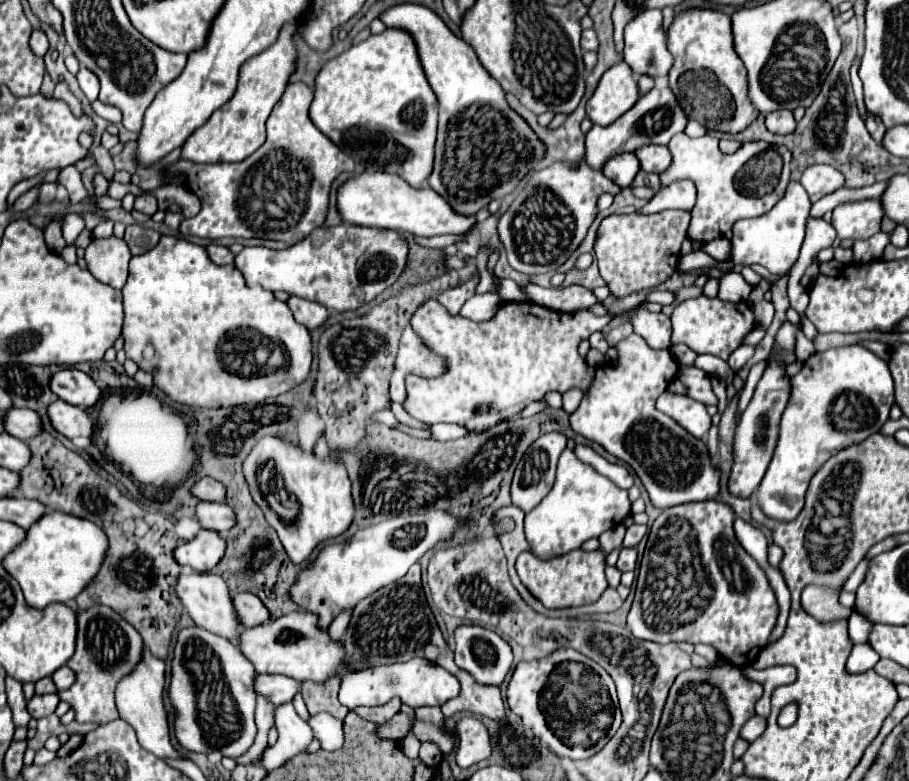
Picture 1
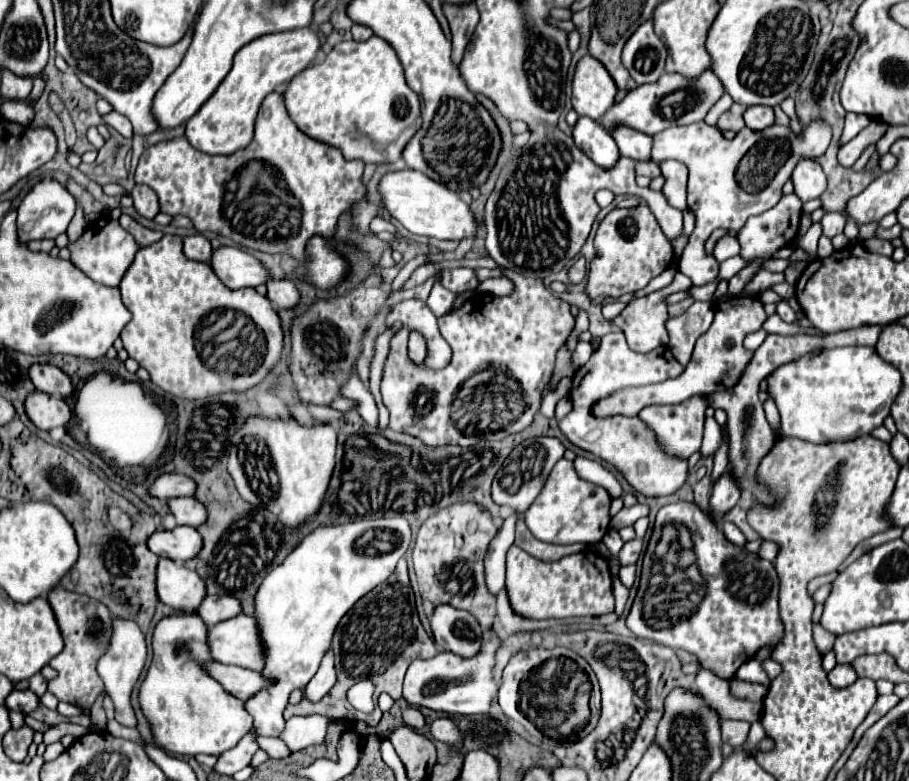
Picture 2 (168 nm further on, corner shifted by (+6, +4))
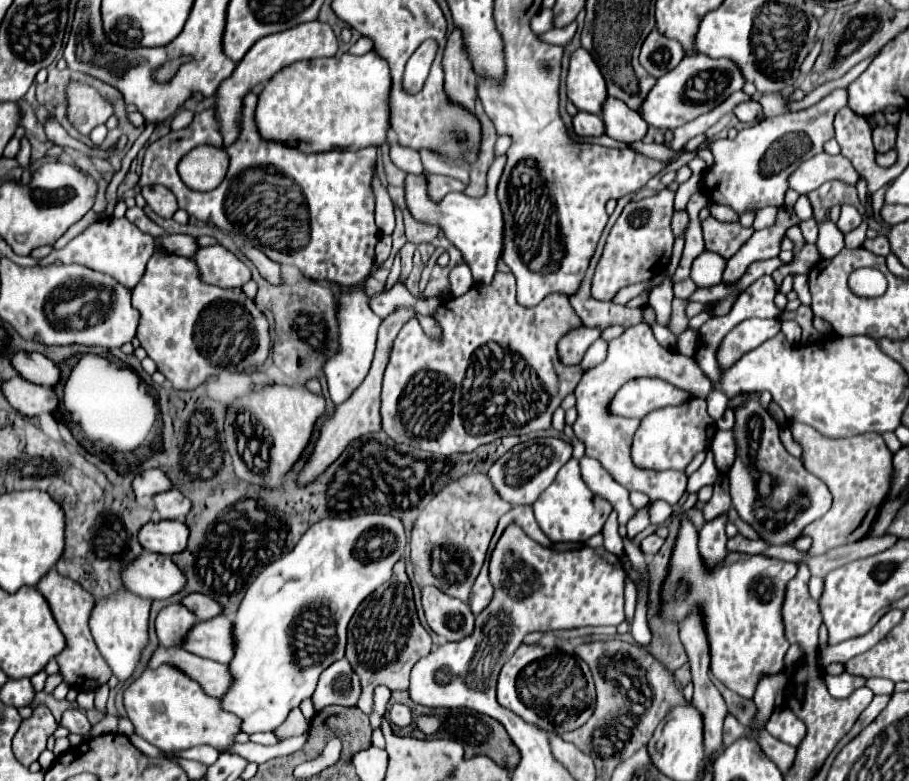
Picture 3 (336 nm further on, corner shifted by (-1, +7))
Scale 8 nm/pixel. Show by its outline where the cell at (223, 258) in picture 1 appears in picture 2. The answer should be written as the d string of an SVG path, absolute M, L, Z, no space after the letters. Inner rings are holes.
M202 235L186 237L186 239L184 239L184 255L186 255L188 259L208 263L210 257L212 257L212 245L210 245L210 241L208 241L206 237L202 237Z

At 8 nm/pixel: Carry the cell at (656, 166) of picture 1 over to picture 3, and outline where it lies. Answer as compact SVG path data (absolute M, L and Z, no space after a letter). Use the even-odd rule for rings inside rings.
M617 98L605 100L601 118L605 122L605 134L619 142L641 140L647 132L647 122Z

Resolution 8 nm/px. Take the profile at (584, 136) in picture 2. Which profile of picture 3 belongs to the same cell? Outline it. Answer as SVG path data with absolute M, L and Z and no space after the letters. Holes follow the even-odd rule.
M577 112L573 116L573 130L579 136L603 136L603 132L605 132L601 118L597 114L589 114L589 112Z

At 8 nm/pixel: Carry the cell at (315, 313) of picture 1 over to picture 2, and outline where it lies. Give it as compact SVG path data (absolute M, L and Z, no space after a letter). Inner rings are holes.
M274 279L268 281L268 299L278 307L278 309L292 309L300 303L300 291L296 285L288 279Z

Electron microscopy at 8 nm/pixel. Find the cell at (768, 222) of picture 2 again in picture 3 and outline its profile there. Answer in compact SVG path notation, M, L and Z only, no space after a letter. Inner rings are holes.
M767 206L767 208L761 208L761 210L757 212L757 216L755 216L753 228L755 228L755 230L763 230L763 228L769 228L769 226L773 226L775 218L777 218L777 208L775 208L775 206Z

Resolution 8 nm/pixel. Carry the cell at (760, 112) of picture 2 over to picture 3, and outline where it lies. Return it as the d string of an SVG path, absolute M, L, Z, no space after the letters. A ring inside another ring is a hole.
M755 100L737 104L733 112L735 112L735 116L737 116L741 122L749 122L749 124L753 124L753 122L763 120L763 110L761 110L761 106L759 106Z

